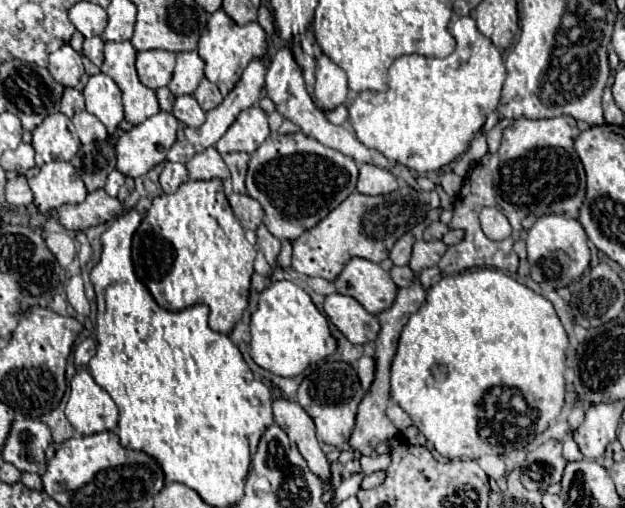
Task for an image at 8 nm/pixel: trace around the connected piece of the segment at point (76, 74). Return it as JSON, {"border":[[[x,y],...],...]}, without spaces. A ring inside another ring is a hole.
{"border":[[[64,44],[62,48],[50,54],[48,70],[62,86],[76,86],[84,74],[82,58],[70,44]]]}

